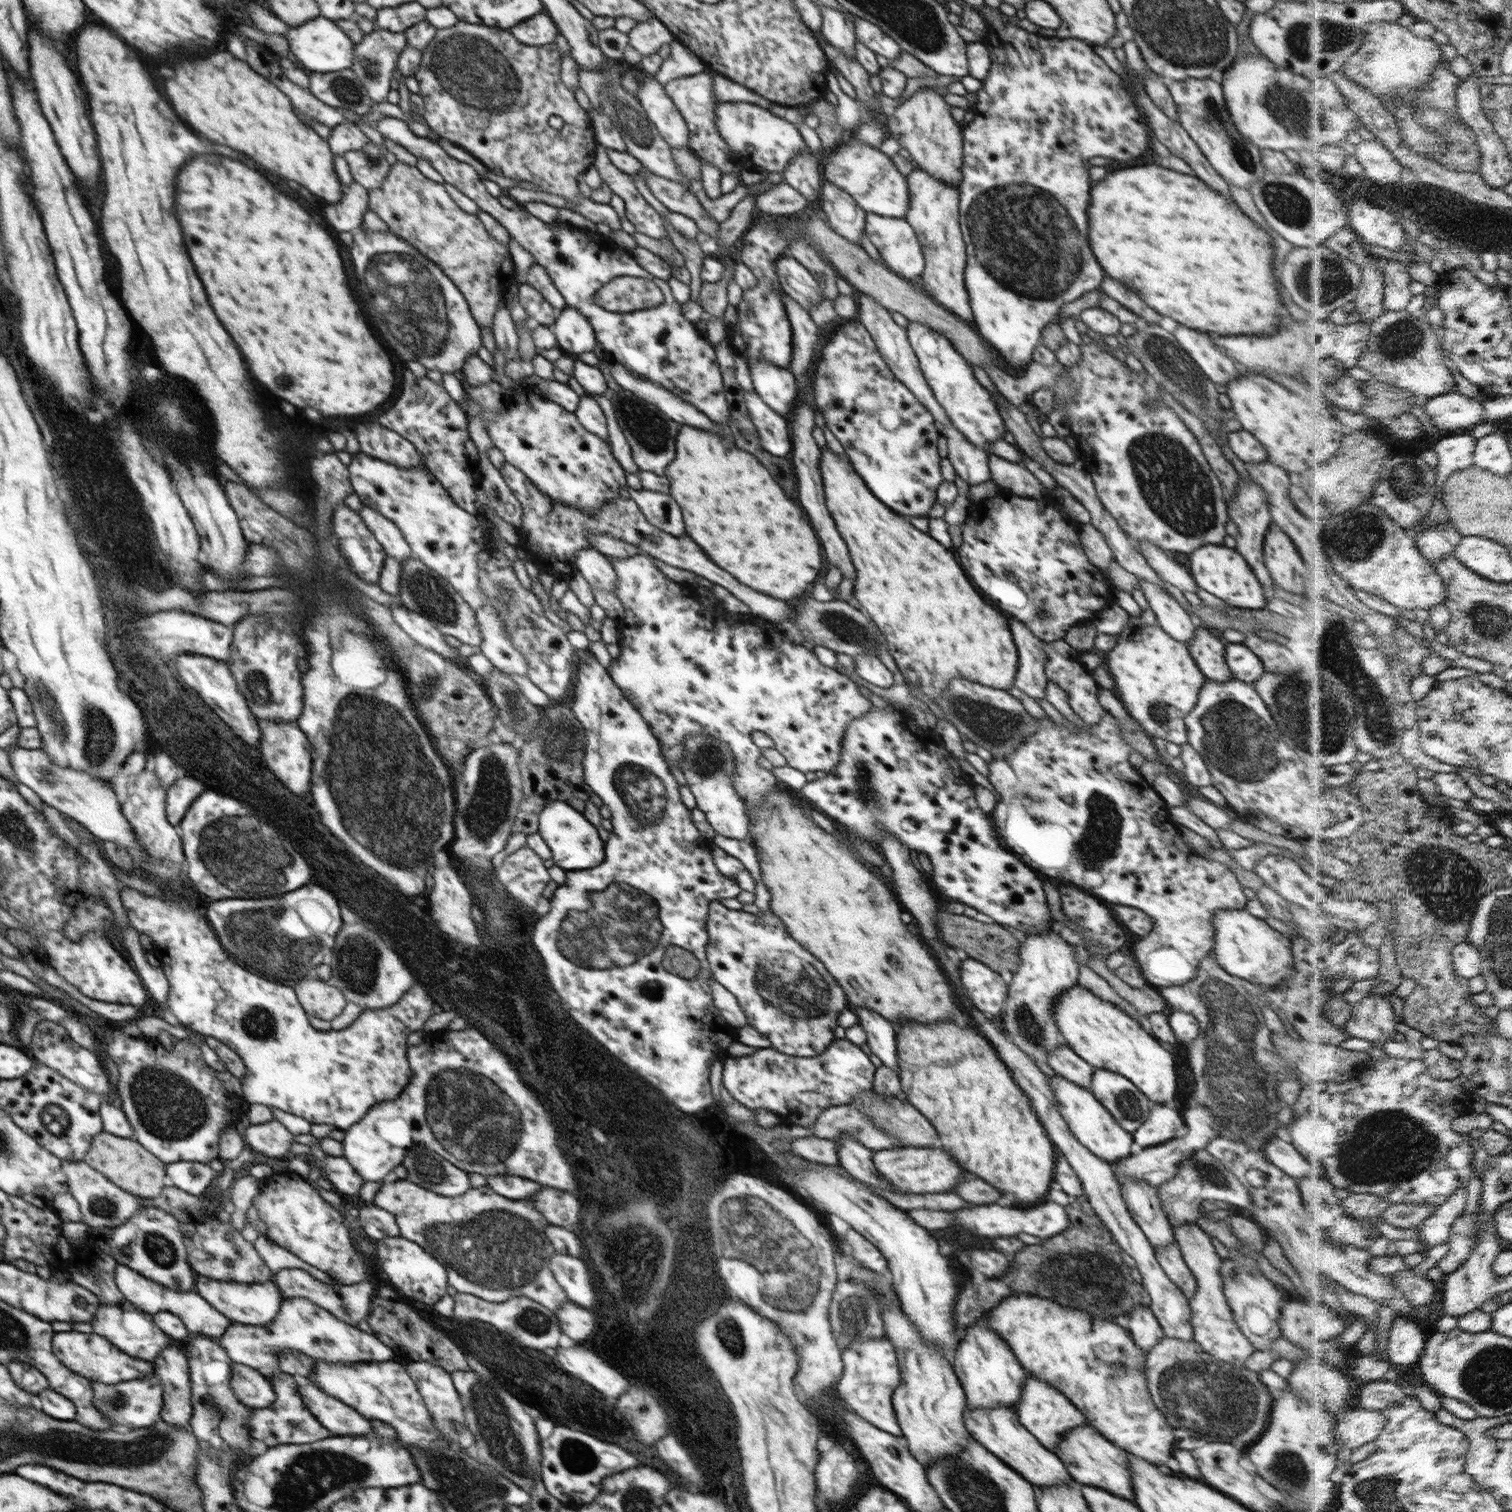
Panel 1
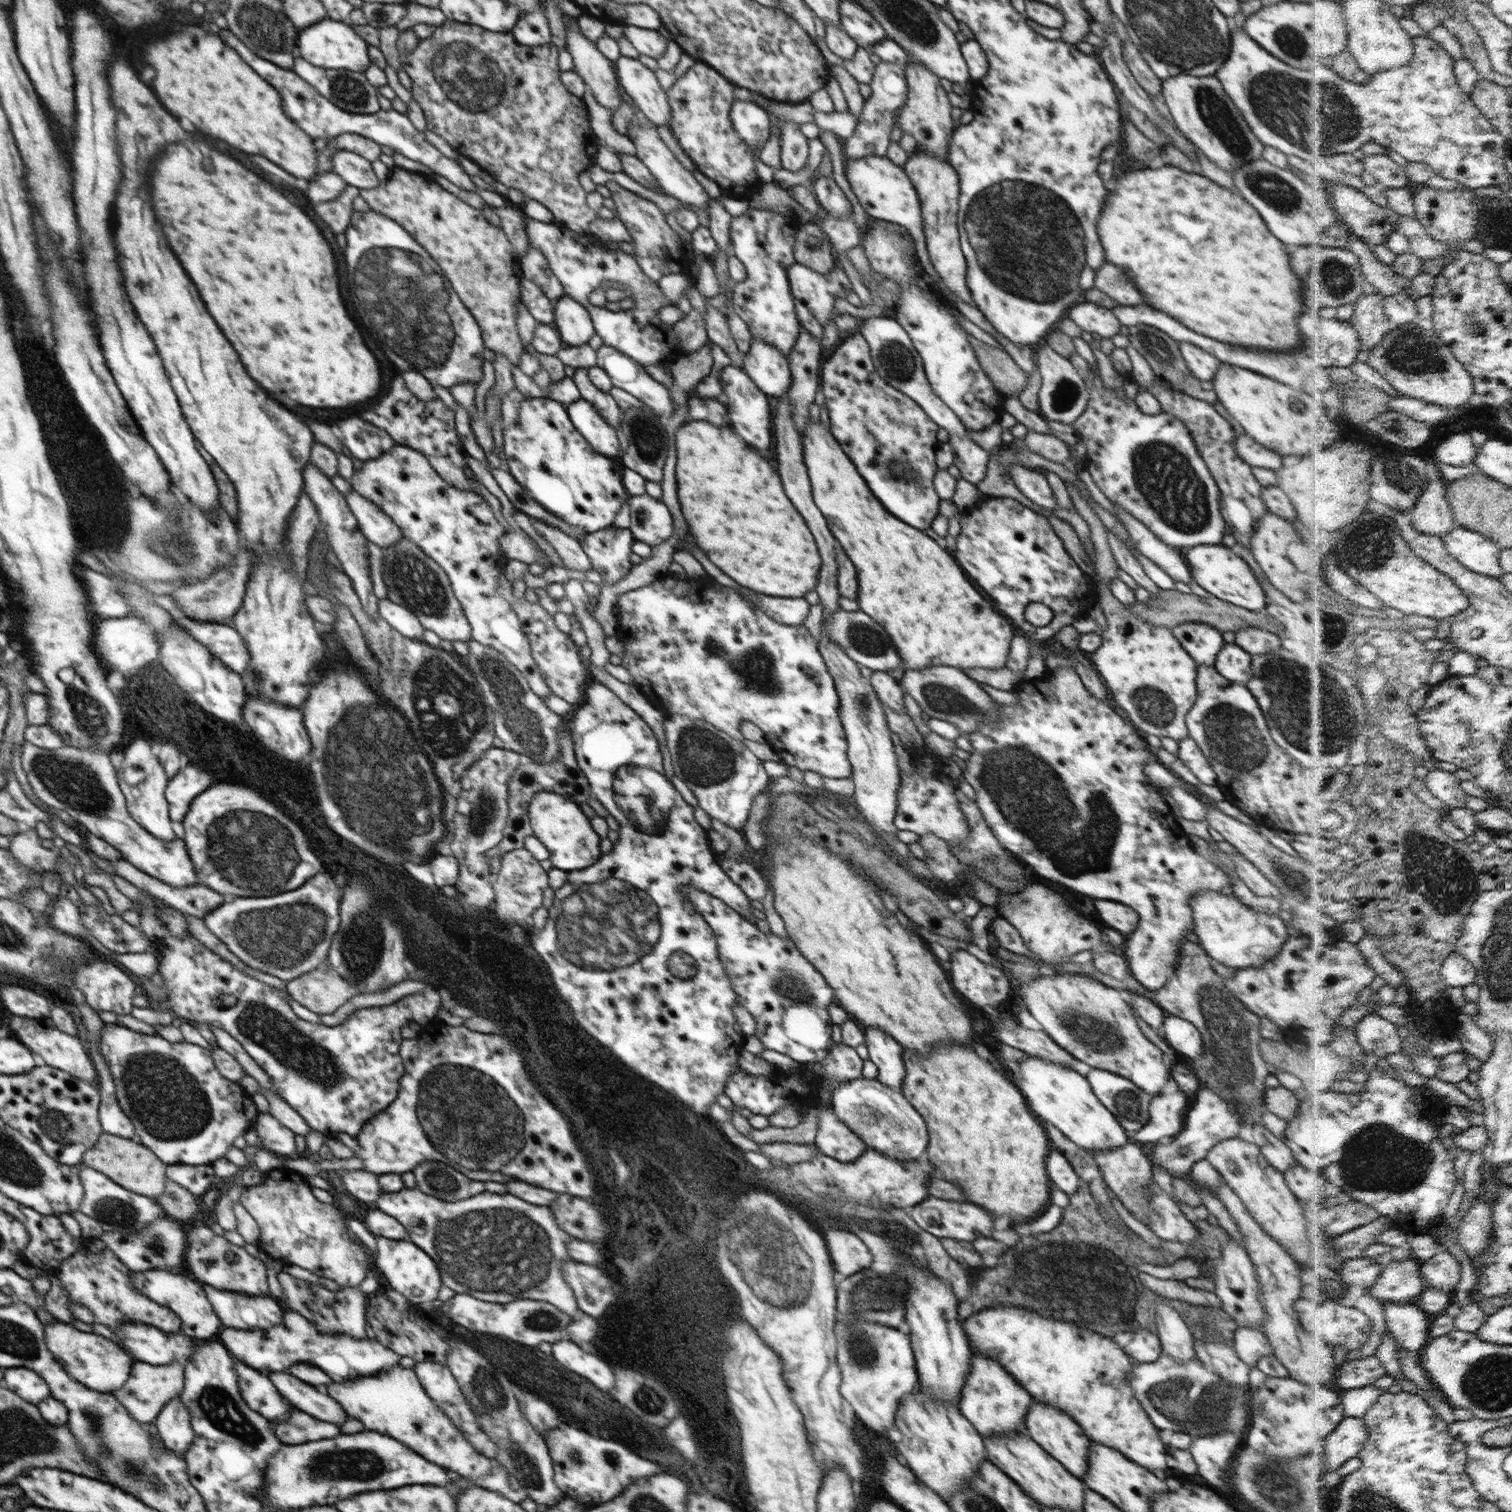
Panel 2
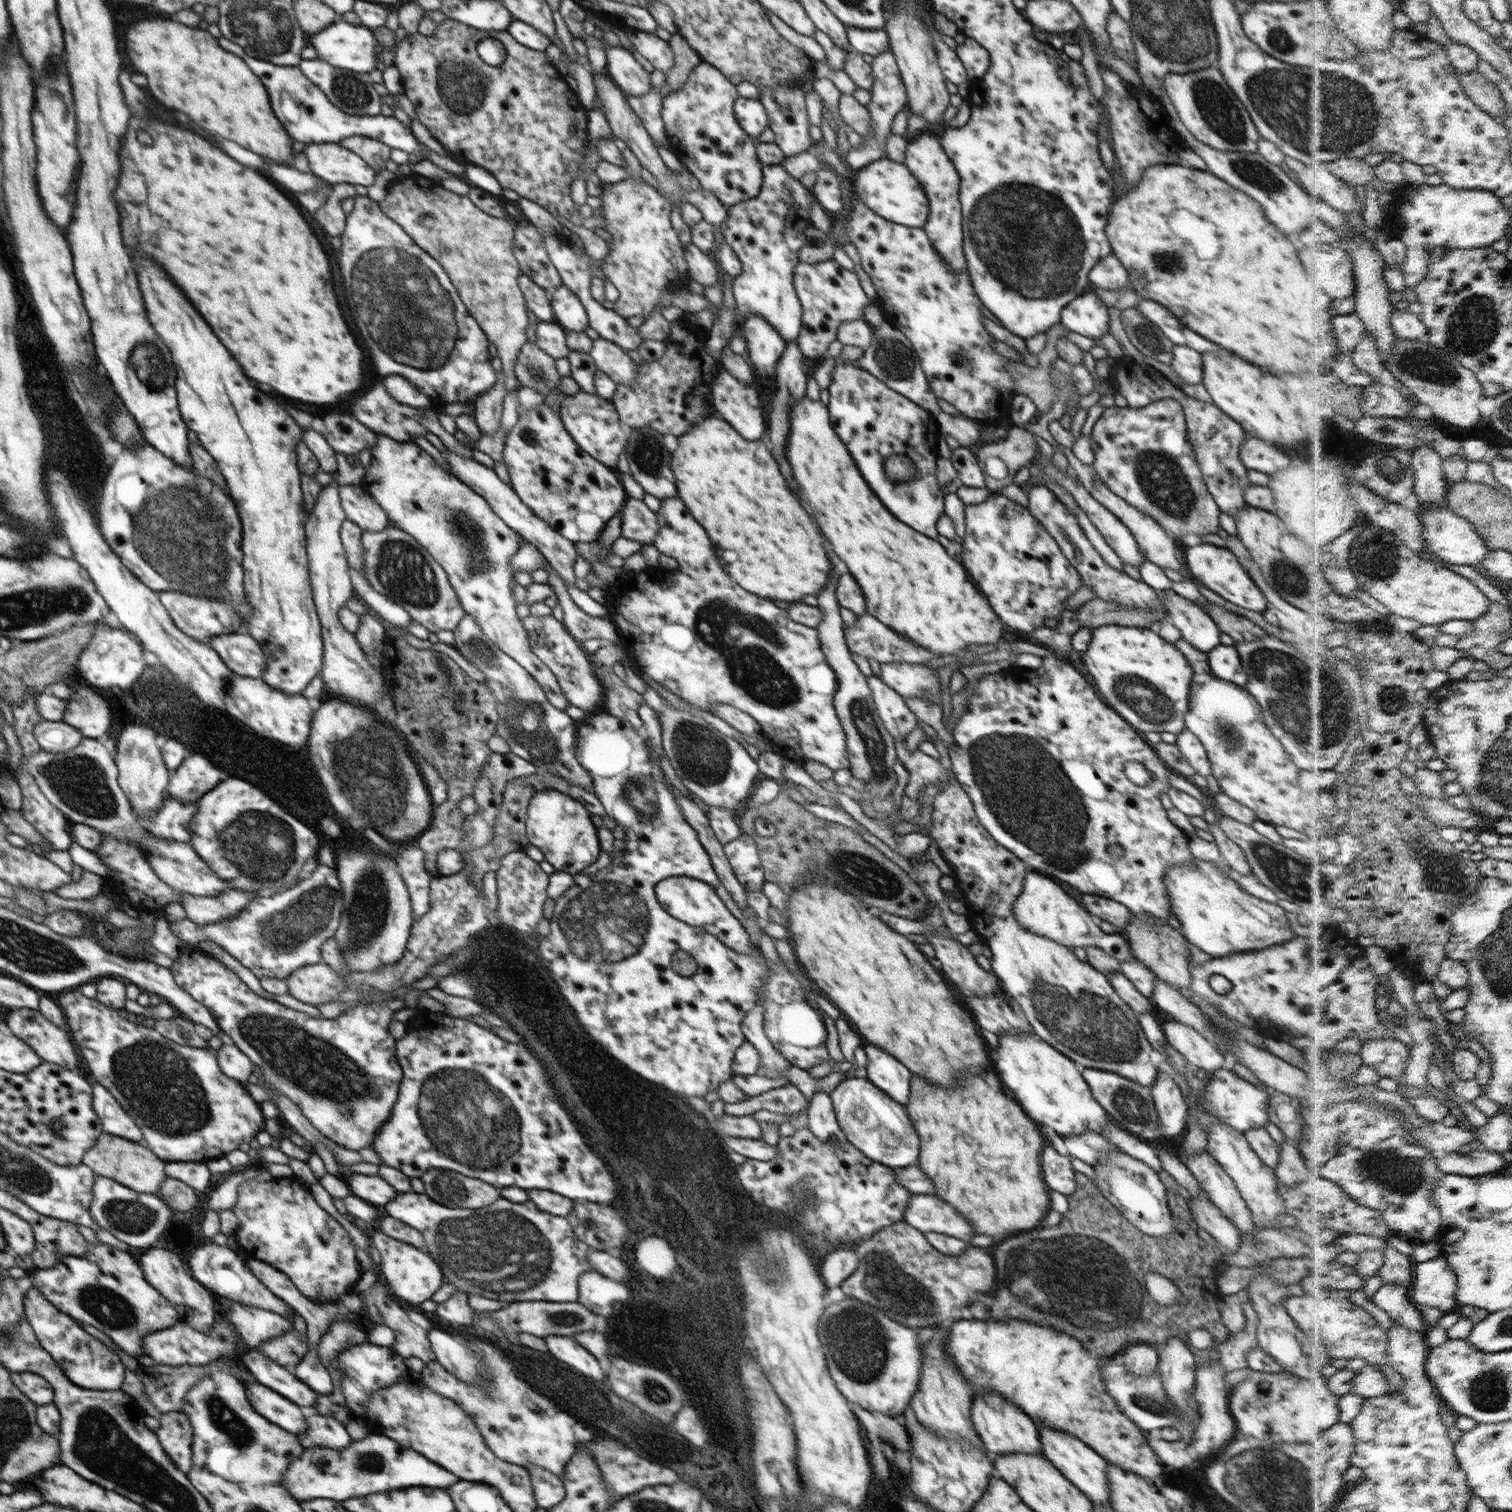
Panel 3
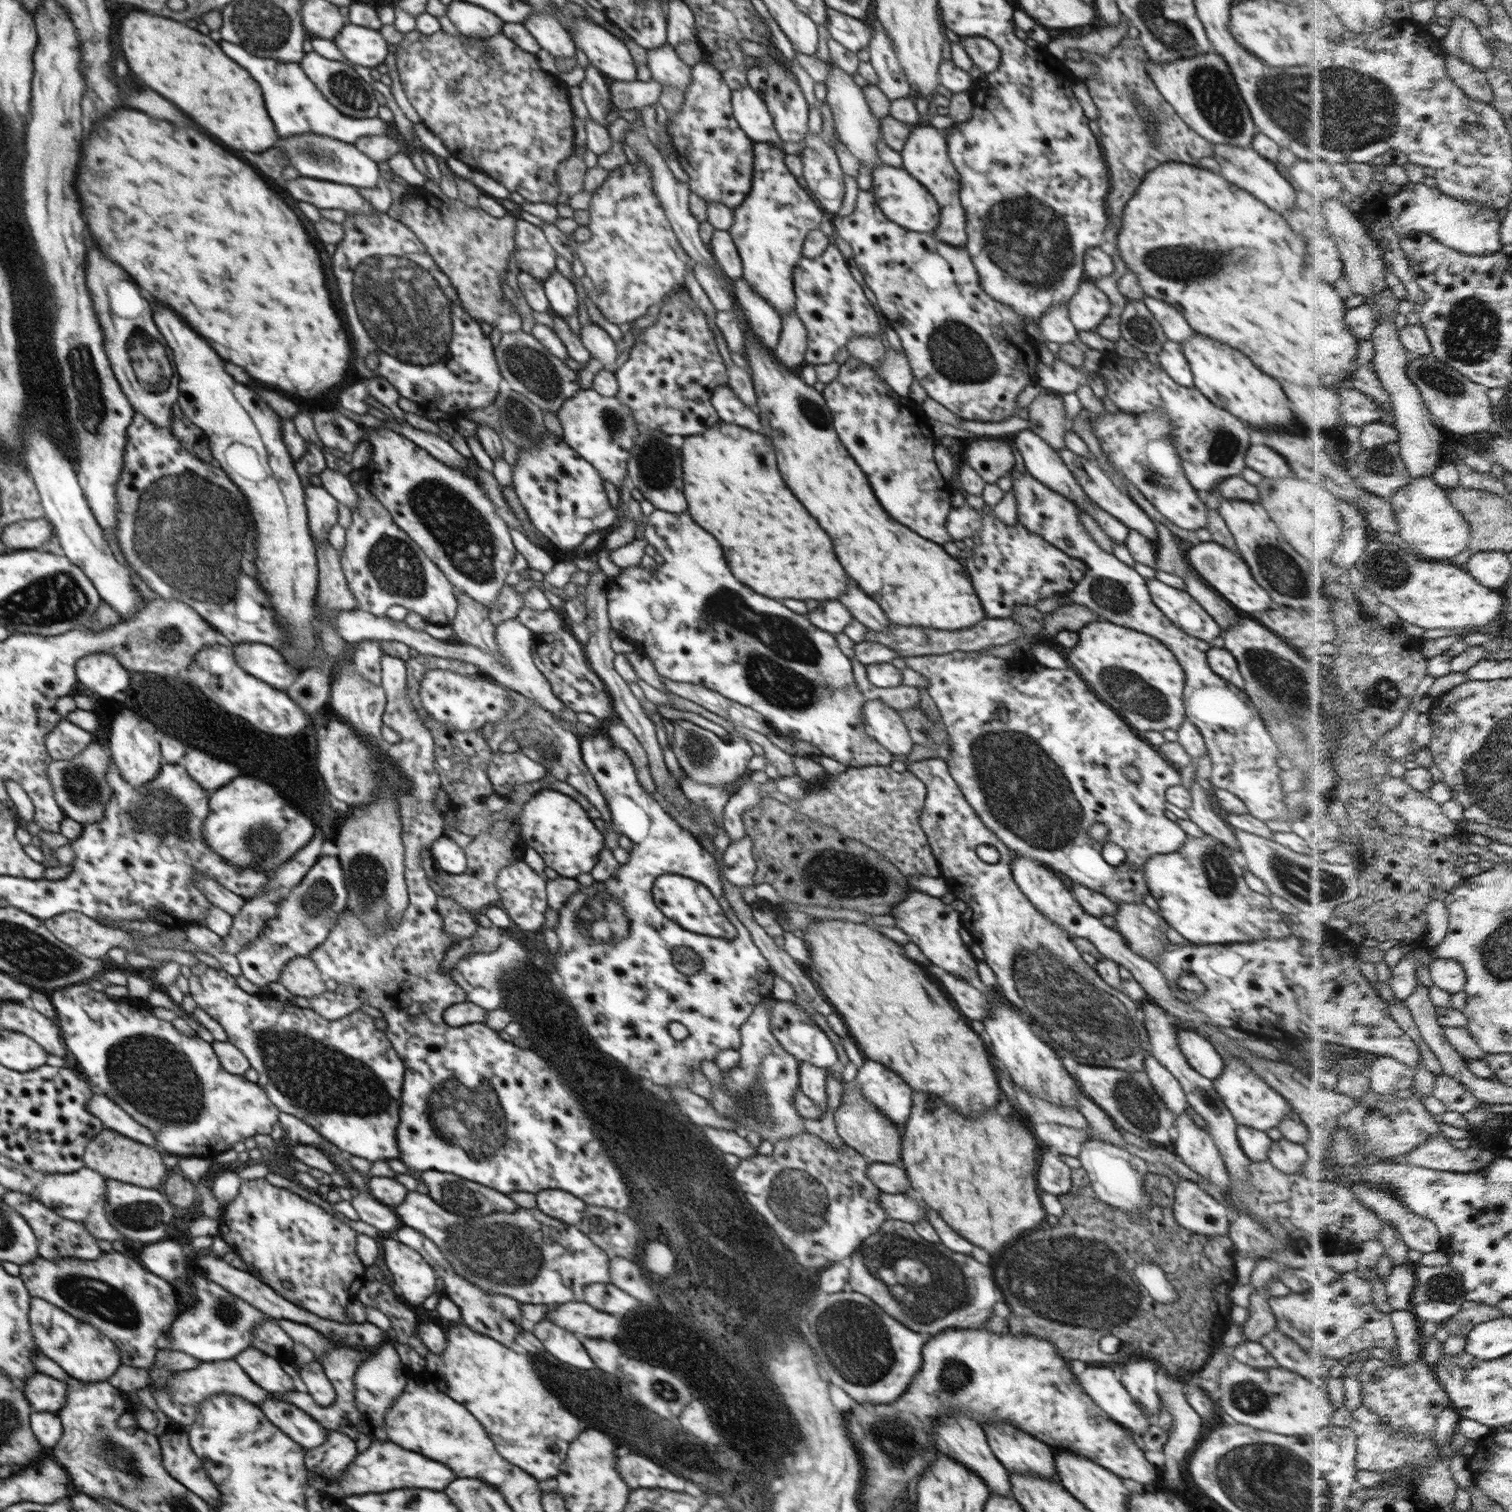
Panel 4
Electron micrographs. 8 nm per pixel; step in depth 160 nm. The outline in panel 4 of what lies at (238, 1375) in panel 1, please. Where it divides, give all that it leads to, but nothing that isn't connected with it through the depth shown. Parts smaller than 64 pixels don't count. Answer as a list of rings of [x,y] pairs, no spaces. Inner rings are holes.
[[[266,1399],[259,1404],[259,1407],[274,1426],[290,1436],[295,1443],[301,1444],[306,1451],[316,1448],[326,1440],[328,1430],[292,1404]]]

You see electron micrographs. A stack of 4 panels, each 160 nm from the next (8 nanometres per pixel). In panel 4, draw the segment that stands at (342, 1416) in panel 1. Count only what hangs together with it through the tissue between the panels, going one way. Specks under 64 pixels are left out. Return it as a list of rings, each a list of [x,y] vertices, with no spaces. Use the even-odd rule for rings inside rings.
[[[248,1347],[246,1350],[240,1352],[233,1358],[242,1370],[254,1380],[258,1386],[262,1386],[268,1392],[290,1392],[296,1390],[292,1376],[288,1376],[280,1362],[272,1356],[266,1356],[264,1352],[254,1348]]]

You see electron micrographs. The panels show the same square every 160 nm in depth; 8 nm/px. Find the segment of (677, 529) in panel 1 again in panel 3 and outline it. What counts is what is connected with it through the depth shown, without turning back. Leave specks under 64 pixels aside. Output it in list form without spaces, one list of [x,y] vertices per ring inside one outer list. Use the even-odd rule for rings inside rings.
[[[628,497],[620,511],[621,535],[642,545],[653,545],[658,535],[658,516],[643,500]]]

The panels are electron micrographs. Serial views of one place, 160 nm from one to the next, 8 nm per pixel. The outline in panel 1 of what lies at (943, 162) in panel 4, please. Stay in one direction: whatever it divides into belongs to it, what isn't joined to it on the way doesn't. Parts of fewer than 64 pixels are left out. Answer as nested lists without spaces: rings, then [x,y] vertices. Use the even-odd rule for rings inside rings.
[[[914,168],[906,180],[910,204],[905,219],[915,230],[925,258],[925,269],[920,276],[923,286],[920,288],[944,309],[973,326],[973,313],[965,287],[967,250],[960,224],[959,191],[932,179],[926,171],[918,168]]]

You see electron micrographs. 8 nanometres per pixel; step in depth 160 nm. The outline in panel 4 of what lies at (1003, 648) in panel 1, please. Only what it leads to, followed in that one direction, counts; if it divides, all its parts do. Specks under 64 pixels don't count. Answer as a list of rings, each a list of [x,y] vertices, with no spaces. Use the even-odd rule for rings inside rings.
[[[749,328],[745,332],[748,343],[742,354],[748,362],[754,388],[757,394],[756,410],[761,420],[762,434],[766,434],[778,458],[778,468],[782,478],[794,496],[806,506],[806,510],[820,522],[824,532],[832,538],[838,562],[846,568],[848,576],[878,602],[892,624],[900,626],[918,626],[936,630],[963,630],[972,628],[987,617],[981,600],[976,596],[973,585],[965,570],[965,565],[958,558],[952,558],[944,552],[942,546],[916,536],[906,526],[890,518],[878,504],[873,488],[865,472],[849,455],[846,447],[840,442],[833,427],[833,416],[826,406],[823,394],[814,387],[808,386],[798,372],[788,370],[773,357],[772,350],[764,346]]]

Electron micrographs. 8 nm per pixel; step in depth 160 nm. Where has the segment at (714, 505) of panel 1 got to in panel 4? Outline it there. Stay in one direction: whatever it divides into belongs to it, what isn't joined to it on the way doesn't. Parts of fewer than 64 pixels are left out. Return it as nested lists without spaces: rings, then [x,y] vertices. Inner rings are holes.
[[[719,420],[702,434],[685,437],[681,448],[684,496],[690,516],[722,544],[730,570],[742,584],[762,596],[794,600],[834,600],[840,592],[846,592],[850,582],[836,560],[832,540],[786,488],[776,468],[774,448],[766,436]]]

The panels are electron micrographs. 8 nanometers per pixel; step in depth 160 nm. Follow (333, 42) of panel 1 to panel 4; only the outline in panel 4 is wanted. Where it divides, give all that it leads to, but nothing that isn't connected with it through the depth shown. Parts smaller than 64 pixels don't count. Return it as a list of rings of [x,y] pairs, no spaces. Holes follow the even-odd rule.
[[[352,23],[344,25],[342,32],[334,38],[334,44],[346,61],[369,69],[383,64],[392,51],[379,30]]]

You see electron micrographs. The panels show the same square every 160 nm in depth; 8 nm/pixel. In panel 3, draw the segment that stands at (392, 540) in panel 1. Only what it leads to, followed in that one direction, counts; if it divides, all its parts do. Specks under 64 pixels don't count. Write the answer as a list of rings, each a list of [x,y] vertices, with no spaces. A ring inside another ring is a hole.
[[[342,484],[339,486],[339,496],[346,519],[363,532],[380,532],[389,526],[386,512],[363,485]]]

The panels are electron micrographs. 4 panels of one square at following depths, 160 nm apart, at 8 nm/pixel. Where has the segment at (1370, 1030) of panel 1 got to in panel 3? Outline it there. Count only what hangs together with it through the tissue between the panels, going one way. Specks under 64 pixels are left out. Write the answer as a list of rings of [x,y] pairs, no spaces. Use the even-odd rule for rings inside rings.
[[[1398,1038],[1370,1040],[1364,1044],[1361,1054],[1365,1065],[1371,1067],[1376,1075],[1399,1082],[1408,1074],[1408,1062],[1412,1058],[1408,1044]]]

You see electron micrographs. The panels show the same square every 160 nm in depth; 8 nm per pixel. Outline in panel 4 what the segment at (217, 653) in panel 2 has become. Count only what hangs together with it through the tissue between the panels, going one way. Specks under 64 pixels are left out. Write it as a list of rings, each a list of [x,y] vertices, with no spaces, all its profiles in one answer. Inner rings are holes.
[[[259,642],[230,644],[238,665],[258,680],[286,691],[292,686],[298,673],[286,663],[280,652]]]

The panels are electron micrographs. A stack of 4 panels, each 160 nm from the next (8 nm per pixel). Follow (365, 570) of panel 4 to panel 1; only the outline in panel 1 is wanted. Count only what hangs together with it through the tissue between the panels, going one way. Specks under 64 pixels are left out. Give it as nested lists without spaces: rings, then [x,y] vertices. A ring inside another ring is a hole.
[[[414,555],[401,564],[400,595],[402,606],[421,614],[432,621],[442,634],[453,636],[464,644],[479,648],[483,634],[476,620],[474,609],[462,599],[462,596],[440,575],[426,567]]]

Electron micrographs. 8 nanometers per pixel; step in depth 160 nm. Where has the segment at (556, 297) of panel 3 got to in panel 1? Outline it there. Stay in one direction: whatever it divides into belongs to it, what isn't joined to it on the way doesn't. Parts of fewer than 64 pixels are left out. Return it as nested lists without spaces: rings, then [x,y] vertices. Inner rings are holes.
[[[566,306],[556,319],[554,328],[558,348],[567,355],[576,356],[583,352],[592,352],[596,346],[595,330],[586,316],[575,308]]]

